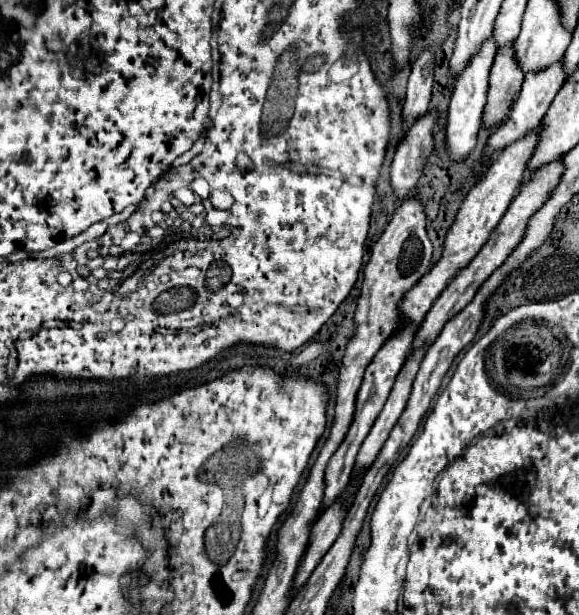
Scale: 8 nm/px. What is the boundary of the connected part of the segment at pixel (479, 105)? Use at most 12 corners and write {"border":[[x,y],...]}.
{"border":[[488,36],[458,74],[446,144],[454,162],[476,146],[498,52]]}

